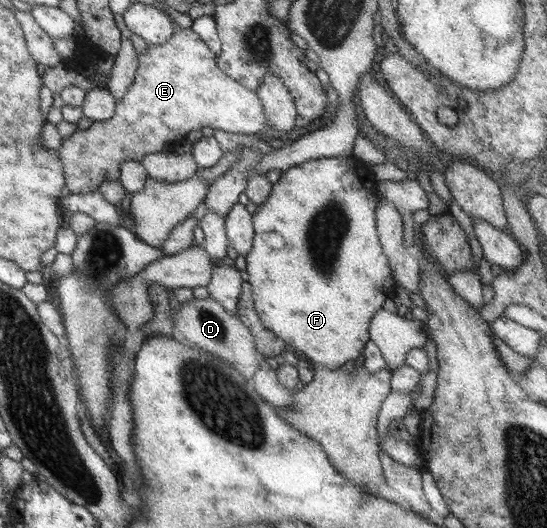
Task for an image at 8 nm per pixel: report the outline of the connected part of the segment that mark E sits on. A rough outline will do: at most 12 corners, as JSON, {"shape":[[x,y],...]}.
{"shape":[[189,28],[137,57],[108,120],[56,150],[71,194],[202,126],[255,135],[262,103]]}

